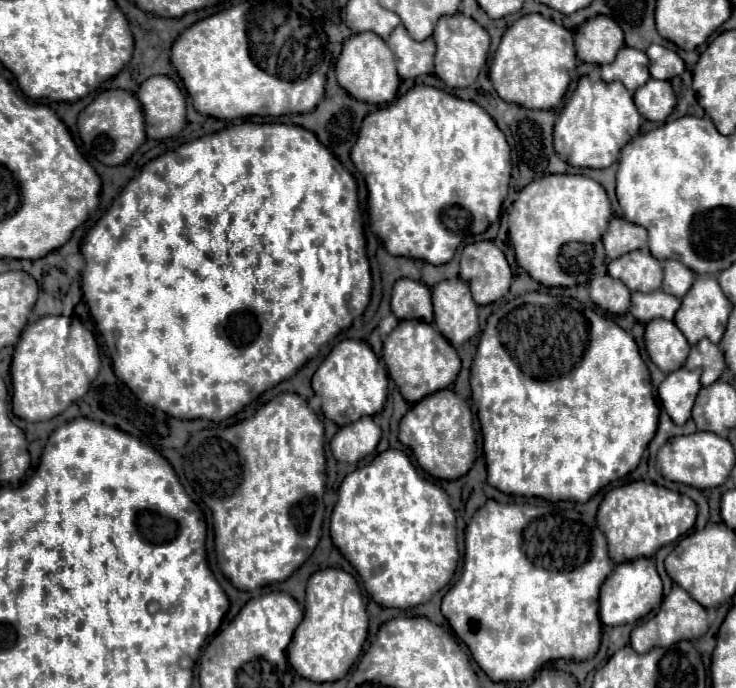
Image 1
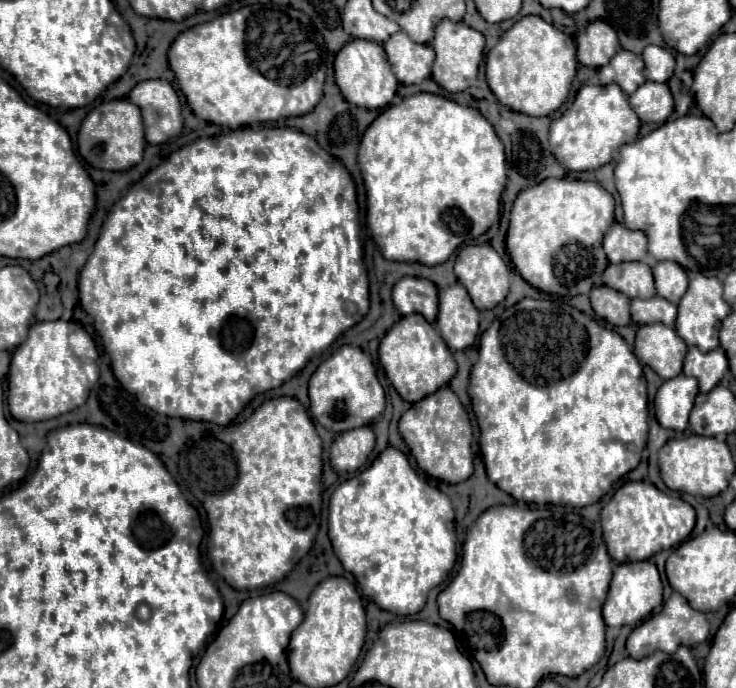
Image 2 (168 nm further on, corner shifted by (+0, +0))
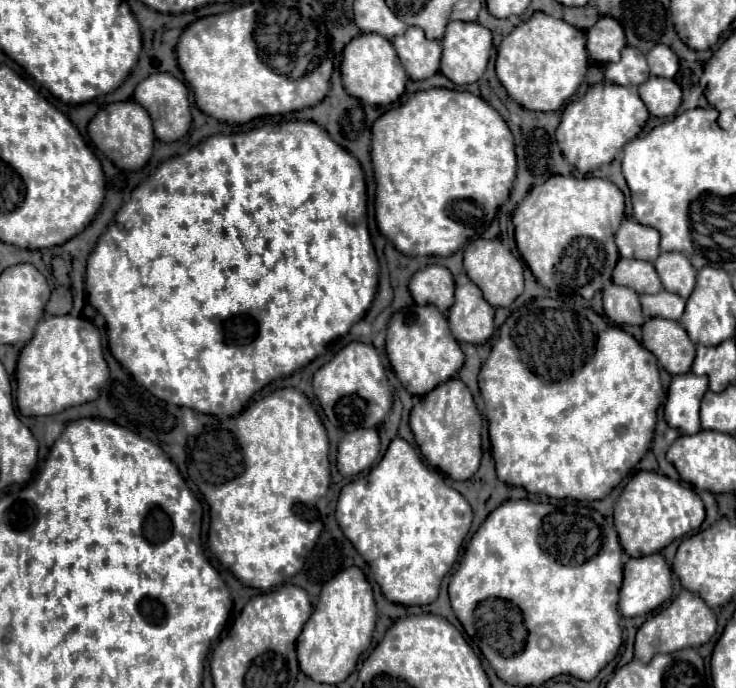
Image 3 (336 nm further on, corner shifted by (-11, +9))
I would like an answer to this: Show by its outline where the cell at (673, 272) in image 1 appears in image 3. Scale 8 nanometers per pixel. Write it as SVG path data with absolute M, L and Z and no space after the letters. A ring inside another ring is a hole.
M661 253L653 263L667 291L687 299L695 287L697 269L683 253Z

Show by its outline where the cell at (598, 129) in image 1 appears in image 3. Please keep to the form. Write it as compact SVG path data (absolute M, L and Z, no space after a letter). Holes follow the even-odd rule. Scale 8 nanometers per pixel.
M605 81L589 87L581 99L565 107L561 125L557 127L557 145L563 157L585 175L599 169L603 163L611 163L623 145L641 133L647 119L649 111L633 89Z

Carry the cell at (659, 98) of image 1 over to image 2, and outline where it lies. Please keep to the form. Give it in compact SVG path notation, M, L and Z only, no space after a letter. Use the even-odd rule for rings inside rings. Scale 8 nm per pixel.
M644 82L644 86L630 94L630 106L642 122L666 122L674 110L674 100L668 84Z

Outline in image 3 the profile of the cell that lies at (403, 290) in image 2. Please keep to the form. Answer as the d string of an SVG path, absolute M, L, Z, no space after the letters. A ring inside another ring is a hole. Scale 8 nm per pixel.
M429 265L417 271L409 283L411 295L417 305L435 305L441 313L453 305L453 275L443 265Z

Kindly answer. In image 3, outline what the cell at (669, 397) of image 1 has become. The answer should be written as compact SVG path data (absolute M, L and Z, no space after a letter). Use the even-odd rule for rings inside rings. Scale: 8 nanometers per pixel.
M693 373L675 375L665 403L665 421L669 427L681 433L699 433L699 405L707 391L707 377Z

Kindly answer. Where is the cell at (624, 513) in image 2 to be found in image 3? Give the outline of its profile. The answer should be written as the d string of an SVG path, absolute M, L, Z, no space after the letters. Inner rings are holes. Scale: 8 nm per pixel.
M639 471L625 485L615 503L615 531L629 557L643 557L661 551L673 539L697 531L705 519L701 497L691 489L661 473Z

